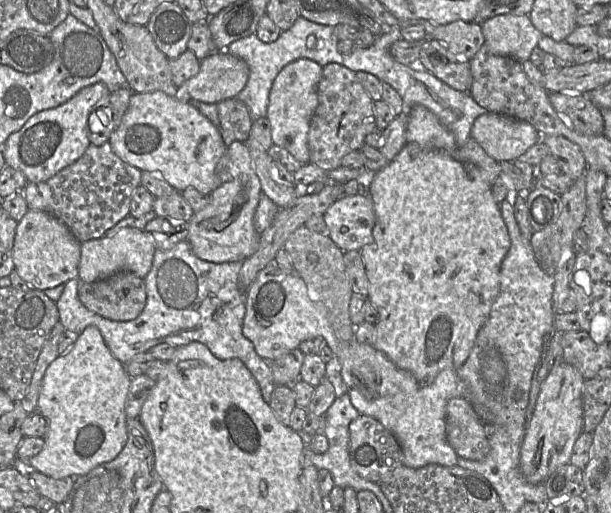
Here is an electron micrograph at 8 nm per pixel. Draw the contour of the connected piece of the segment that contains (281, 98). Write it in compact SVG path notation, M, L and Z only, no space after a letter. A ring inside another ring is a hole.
M300 58L287 64L275 78L269 95L266 118L271 127L272 143L286 149L297 161L310 163L308 131L318 105L318 83L323 67L308 58Z

